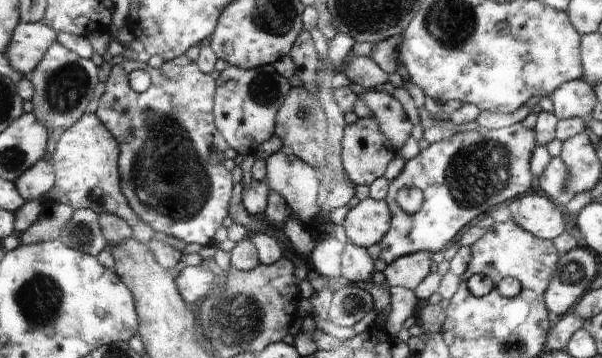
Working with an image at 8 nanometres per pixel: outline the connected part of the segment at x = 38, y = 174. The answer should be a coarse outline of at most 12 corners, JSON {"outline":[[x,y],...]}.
{"outline":[[41,160],[16,183],[25,199],[46,200],[57,187],[53,161]]}

